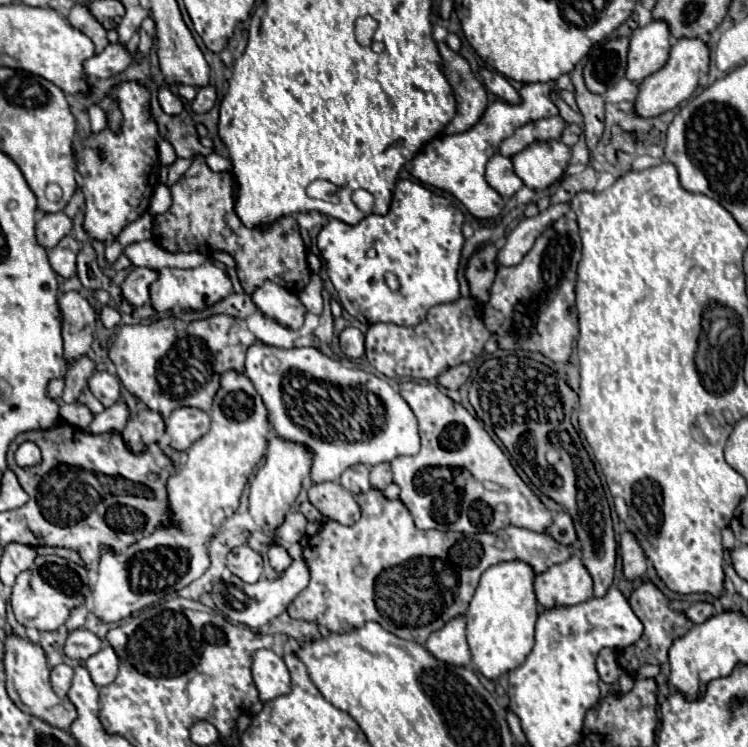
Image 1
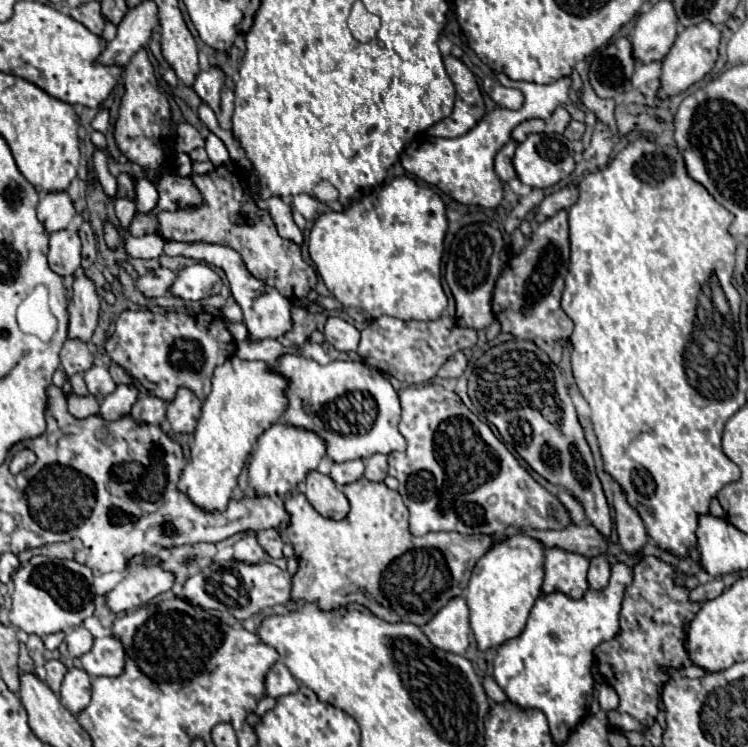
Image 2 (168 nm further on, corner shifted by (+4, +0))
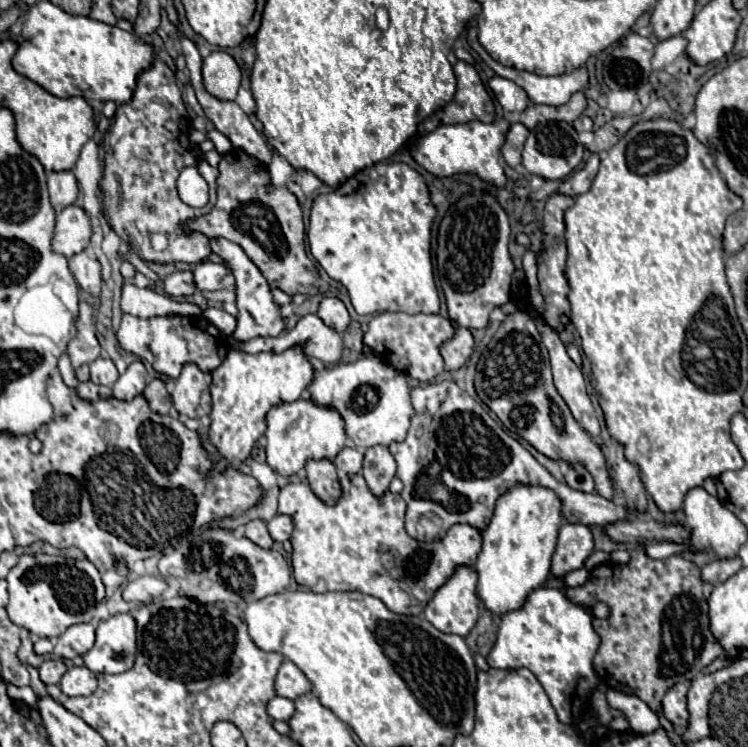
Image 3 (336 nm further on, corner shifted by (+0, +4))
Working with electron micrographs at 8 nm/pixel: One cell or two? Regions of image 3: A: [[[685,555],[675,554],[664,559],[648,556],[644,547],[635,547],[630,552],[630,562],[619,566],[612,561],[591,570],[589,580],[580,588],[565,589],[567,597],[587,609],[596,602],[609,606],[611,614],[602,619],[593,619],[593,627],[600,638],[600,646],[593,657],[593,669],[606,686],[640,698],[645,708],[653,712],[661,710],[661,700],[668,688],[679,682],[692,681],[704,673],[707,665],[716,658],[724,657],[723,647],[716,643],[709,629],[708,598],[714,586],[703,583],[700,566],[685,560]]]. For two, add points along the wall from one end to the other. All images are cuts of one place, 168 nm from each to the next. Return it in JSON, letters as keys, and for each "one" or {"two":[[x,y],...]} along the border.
{"A":"one"}

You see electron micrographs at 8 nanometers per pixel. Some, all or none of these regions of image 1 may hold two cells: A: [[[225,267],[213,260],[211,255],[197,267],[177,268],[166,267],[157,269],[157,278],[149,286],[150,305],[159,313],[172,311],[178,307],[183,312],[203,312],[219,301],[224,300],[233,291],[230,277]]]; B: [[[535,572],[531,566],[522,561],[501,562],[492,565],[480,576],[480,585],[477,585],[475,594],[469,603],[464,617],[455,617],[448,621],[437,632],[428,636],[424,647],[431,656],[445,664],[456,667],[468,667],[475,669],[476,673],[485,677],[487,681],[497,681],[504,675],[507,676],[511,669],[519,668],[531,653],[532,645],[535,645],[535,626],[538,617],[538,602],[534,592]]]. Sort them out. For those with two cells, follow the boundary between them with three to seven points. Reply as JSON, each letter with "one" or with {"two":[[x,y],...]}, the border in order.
{"A":"one","B":{"two":[[464,617],[465,638],[470,652],[469,662],[471,665]]}}

